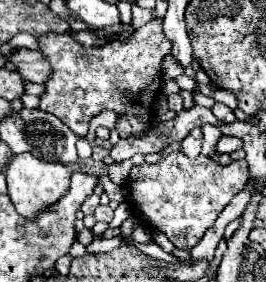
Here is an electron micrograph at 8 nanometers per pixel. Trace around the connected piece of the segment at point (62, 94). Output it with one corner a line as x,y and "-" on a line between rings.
159,19
139,27
125,43
107,41
103,47
83,47
69,33
49,33
39,37
39,45
53,67
53,77
47,81
45,95
41,95
41,111
59,117
79,137
87,135
91,117
105,109
121,115
117,123
121,137
151,127
151,107
161,85
161,61
171,53
171,41
165,37

